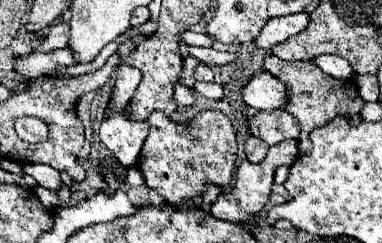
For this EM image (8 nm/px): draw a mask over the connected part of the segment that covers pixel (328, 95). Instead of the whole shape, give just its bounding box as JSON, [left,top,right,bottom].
[264,53,364,155]

